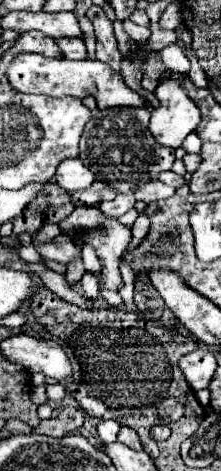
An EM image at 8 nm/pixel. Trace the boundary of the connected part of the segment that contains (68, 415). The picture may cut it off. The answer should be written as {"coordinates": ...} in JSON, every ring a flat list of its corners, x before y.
{"coordinates":[[65,406,59,416,55,418,47,418,47,420,41,420,41,424,37,428,33,428,31,432,33,434,49,434,49,436,55,436,55,438,61,438,77,428,83,426,83,418,85,418,85,412,81,408,75,408,75,406]]}

